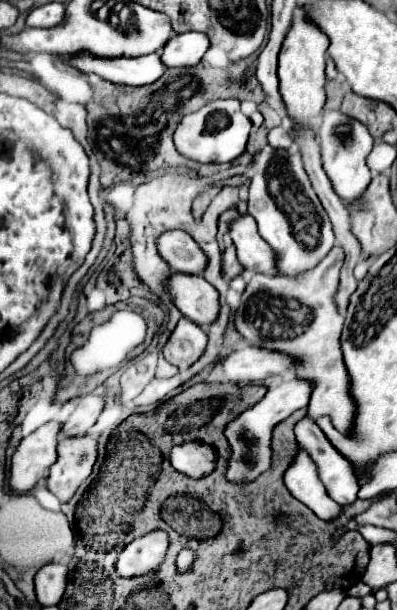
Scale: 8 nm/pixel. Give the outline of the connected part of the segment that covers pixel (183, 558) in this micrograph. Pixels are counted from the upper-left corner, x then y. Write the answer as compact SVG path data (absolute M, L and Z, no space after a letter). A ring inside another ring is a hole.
M185 547L181 549L181 553L177 555L177 573L187 573L195 563L195 551Z

